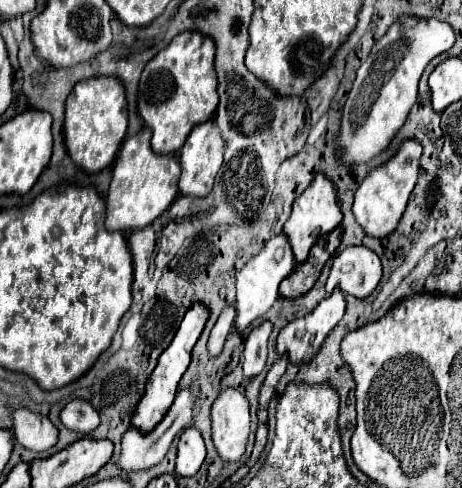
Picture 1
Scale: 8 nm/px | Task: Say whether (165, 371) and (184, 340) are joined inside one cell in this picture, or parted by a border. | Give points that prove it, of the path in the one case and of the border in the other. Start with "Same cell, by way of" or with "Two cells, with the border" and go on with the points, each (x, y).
Same cell, by way of (174, 357)

